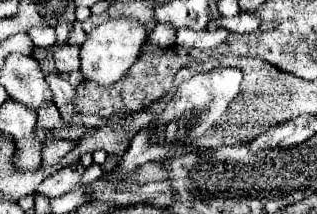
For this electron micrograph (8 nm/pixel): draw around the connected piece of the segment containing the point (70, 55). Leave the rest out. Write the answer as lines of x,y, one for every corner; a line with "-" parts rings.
62,44
62,46
56,46
54,48
54,62
56,62
56,70
58,72
43,72
43,62
38,62
45,80
48,74
66,74
66,72
72,72
72,70
78,70
80,68
80,58
78,58
78,52
80,48
78,46
70,46
70,44

